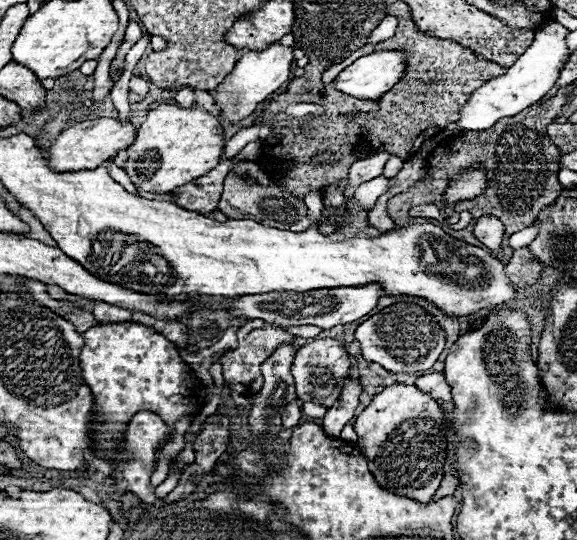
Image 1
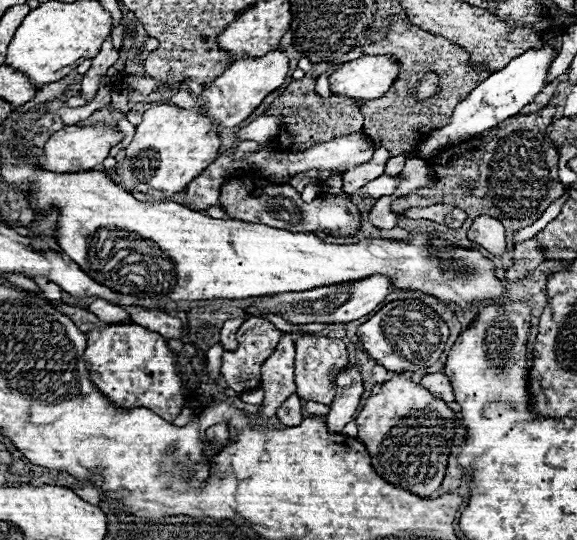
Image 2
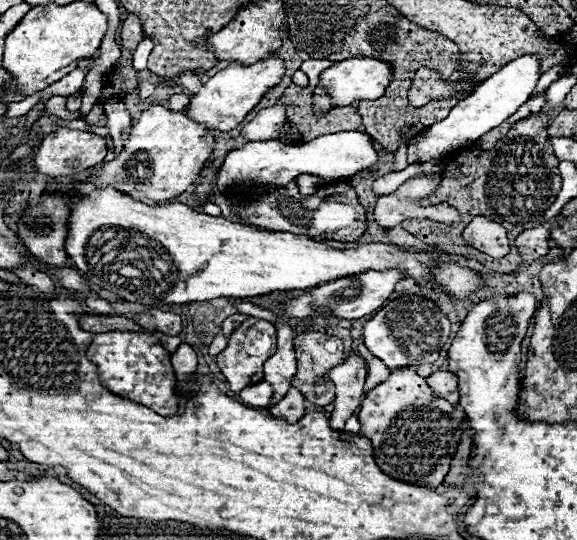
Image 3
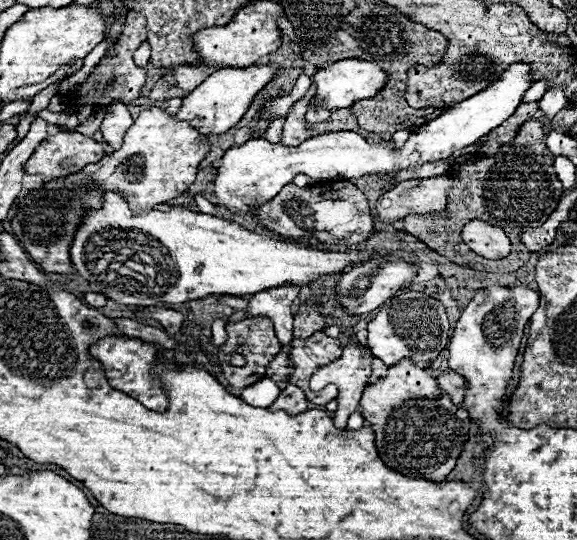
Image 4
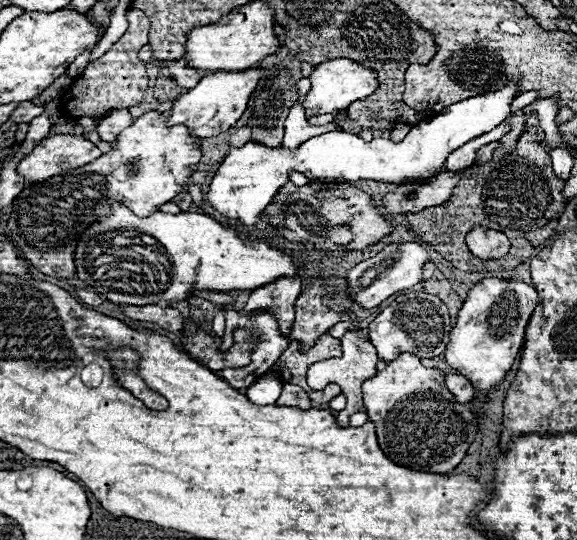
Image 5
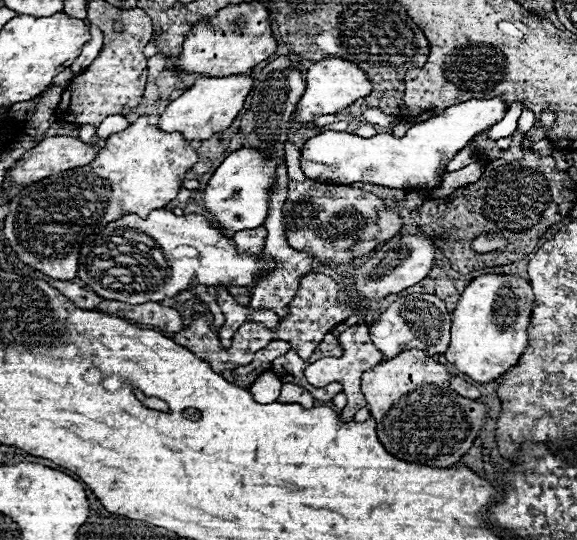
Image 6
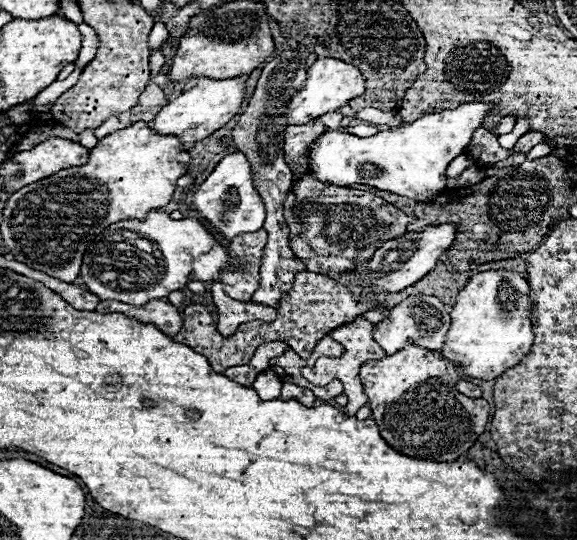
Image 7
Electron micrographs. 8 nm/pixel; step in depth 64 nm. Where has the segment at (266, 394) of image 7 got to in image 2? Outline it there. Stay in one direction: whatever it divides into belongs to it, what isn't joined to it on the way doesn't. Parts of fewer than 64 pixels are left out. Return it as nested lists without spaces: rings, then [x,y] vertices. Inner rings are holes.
[[[256,388],[256,390],[248,390],[240,396],[246,404],[254,404],[254,406],[260,406],[262,400],[264,400],[264,388]]]

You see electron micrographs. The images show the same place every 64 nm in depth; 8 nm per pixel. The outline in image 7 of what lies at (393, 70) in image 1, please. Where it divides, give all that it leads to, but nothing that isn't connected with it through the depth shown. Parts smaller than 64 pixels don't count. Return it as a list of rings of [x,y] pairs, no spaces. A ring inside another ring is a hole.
[[[318,58],[310,68],[308,68],[308,78],[306,84],[298,90],[298,94],[292,96],[290,104],[286,104],[284,120],[288,124],[308,124],[314,118],[320,118],[326,112],[334,112],[342,106],[348,104],[348,100],[362,96],[366,92],[364,78],[358,68],[336,60],[336,58]]]

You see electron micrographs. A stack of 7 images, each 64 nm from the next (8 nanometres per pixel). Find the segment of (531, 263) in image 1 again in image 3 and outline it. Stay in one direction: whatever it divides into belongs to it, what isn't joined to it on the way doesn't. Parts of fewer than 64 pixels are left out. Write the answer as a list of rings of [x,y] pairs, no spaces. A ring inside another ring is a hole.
[[[556,214],[554,218],[550,218],[548,222],[544,222],[542,226],[524,230],[518,238],[516,238],[516,246],[522,254],[522,268],[530,266],[530,262],[534,262],[536,258],[542,258],[548,254],[548,250],[552,248],[552,240],[550,240],[550,228],[552,224],[560,220],[560,214]]]

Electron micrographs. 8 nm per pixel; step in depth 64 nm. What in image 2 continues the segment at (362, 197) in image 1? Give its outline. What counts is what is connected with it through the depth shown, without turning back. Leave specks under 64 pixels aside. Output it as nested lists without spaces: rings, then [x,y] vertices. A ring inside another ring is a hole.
[[[382,174],[382,176],[378,176],[376,180],[372,180],[372,182],[368,182],[366,186],[364,186],[364,194],[366,196],[370,196],[370,198],[380,198],[382,194],[386,194],[386,192],[394,192],[396,190],[396,184],[400,184],[400,174],[398,176],[388,176],[388,174]]]

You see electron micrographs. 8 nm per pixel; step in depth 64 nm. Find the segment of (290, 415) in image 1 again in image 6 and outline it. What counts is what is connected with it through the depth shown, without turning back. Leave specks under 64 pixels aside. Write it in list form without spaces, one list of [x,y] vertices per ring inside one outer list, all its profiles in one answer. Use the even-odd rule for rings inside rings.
[[[284,384],[278,402],[296,402],[300,406],[314,406],[314,398],[308,390],[296,386],[296,384]]]

